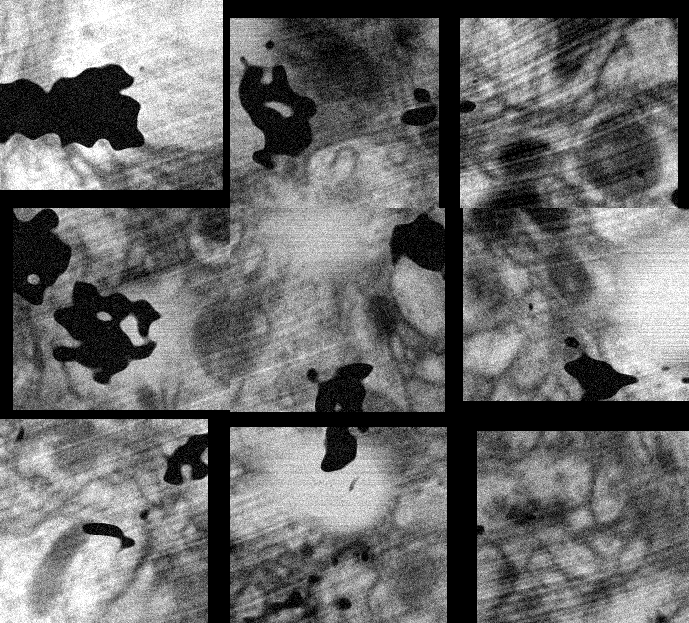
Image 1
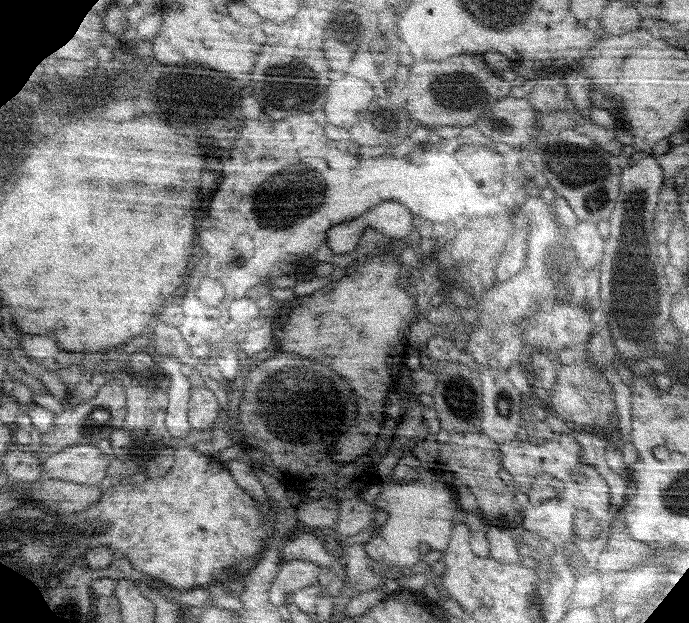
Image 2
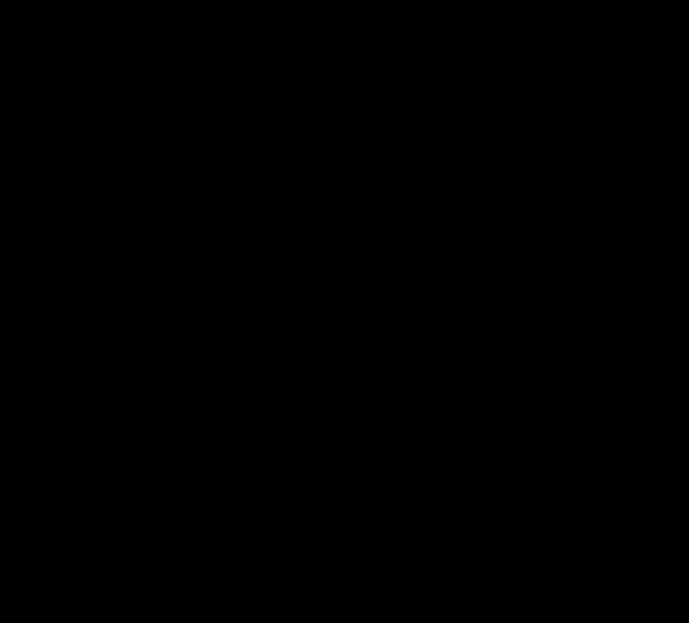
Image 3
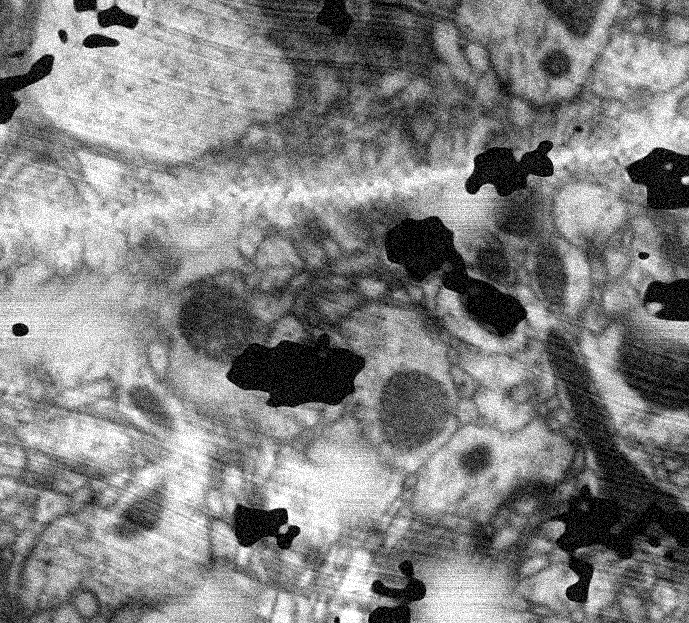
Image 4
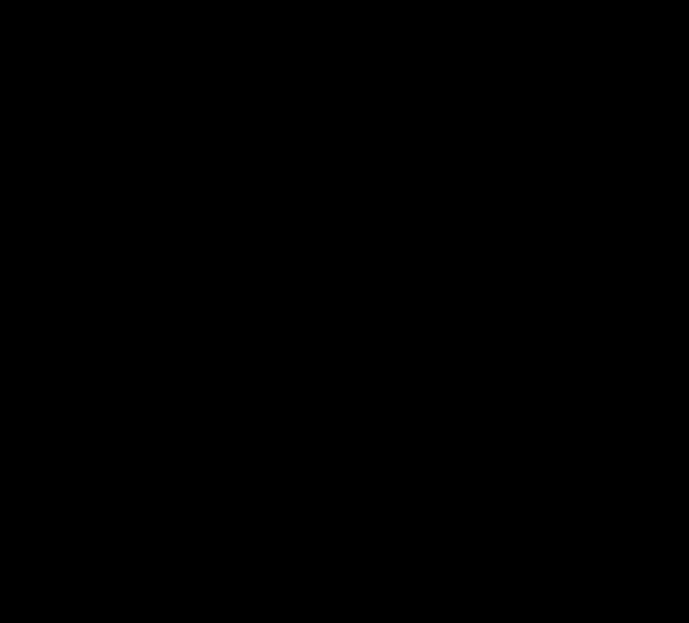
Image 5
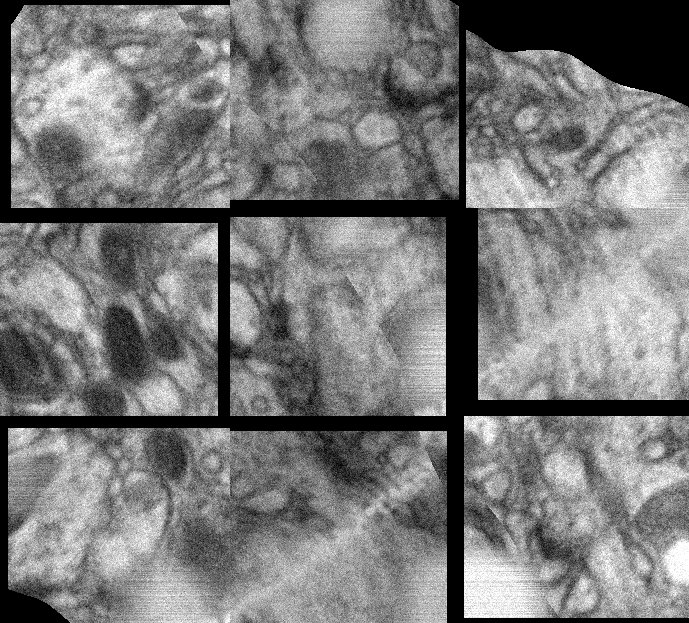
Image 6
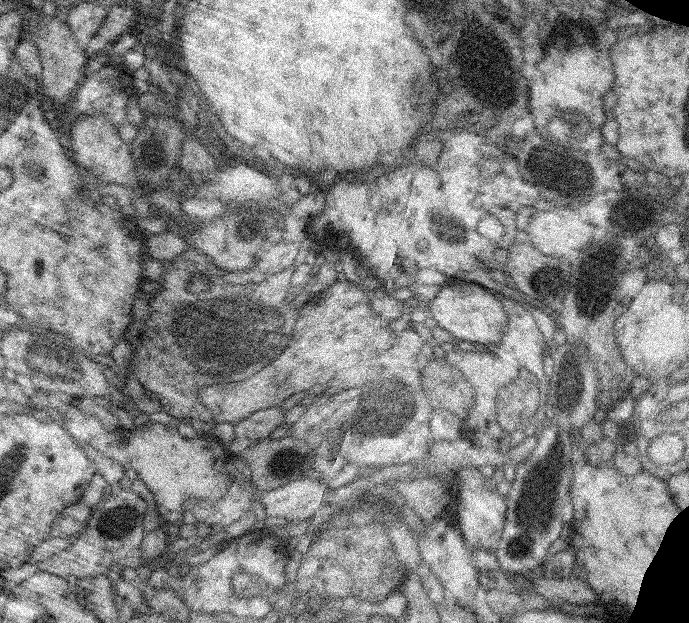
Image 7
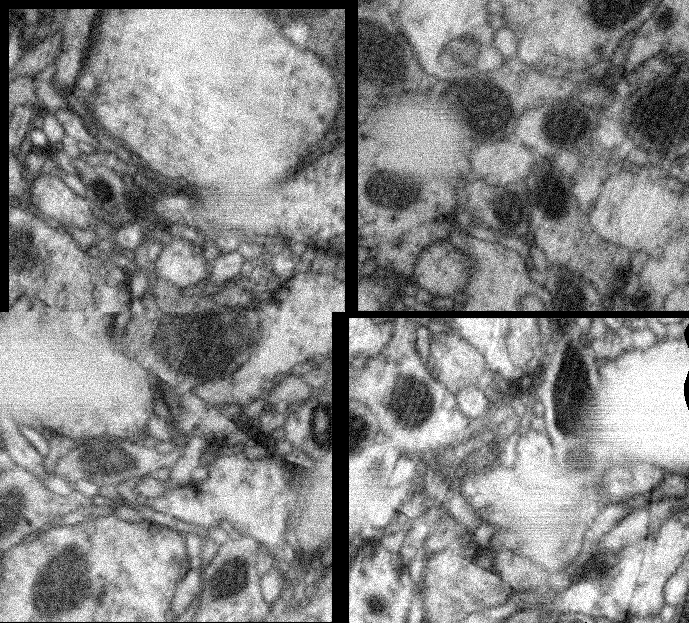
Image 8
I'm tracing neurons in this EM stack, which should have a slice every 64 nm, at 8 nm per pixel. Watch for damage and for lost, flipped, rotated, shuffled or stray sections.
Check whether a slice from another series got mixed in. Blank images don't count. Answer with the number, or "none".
none

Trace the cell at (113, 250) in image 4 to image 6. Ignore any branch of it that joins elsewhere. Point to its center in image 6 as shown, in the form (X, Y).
(566, 470)

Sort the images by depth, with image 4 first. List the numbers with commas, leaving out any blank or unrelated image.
4, 1, 6, 7, 8, 2

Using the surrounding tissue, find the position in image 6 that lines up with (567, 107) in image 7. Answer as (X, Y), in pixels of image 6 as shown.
(139, 514)

